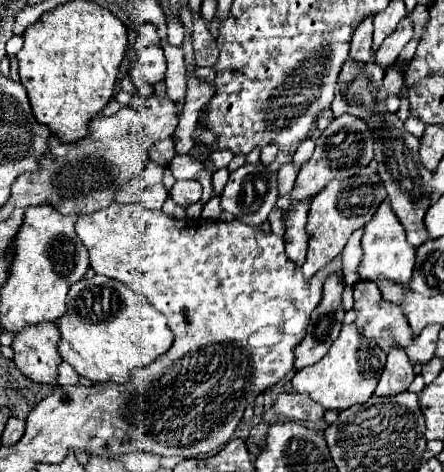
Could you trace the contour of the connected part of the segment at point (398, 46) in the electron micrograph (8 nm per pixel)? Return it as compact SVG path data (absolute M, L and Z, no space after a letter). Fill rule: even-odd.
M404 17L400 21L400 25L396 27L396 31L392 31L392 35L388 35L388 39L384 39L384 43L380 45L380 49L374 55L374 63L380 65L382 69L388 69L394 65L398 53L402 51L402 47L412 39L412 23L408 17Z

